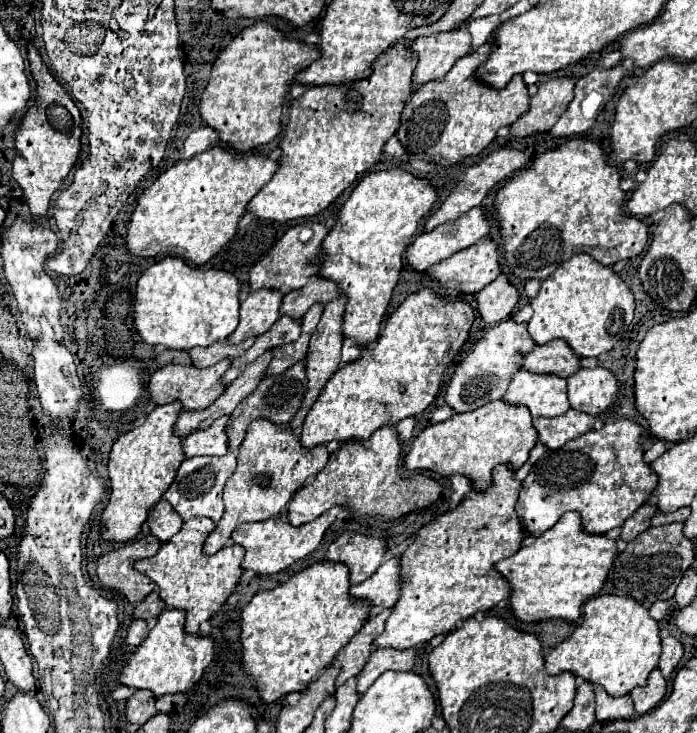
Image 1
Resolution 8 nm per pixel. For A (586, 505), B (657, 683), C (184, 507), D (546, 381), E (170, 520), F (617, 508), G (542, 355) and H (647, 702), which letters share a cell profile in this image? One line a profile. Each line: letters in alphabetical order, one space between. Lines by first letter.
A F
B H
C
D
E
G

